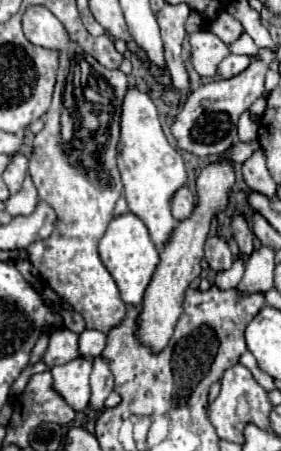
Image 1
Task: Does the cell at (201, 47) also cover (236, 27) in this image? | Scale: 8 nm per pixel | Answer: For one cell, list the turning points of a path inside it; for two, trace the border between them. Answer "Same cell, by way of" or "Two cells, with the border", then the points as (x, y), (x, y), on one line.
Two cells, with the border (207, 28), (212, 33), (214, 33), (214, 35), (217, 35), (224, 43), (226, 43), (226, 45), (229, 46)

